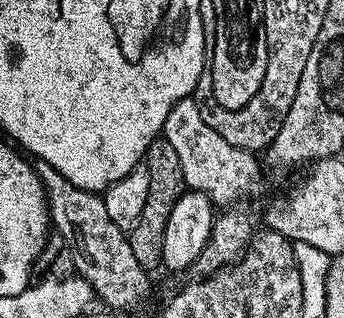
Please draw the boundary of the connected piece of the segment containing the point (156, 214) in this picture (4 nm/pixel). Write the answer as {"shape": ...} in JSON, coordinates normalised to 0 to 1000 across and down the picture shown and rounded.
{"shape":[[[462,428],[430,465],[419,516],[430,528],[430,629],[419,638],[419,667],[407,667],[407,692],[395,692],[372,745],[395,818],[407,818],[407,830],[430,855],[448,855],[448,846],[471,836],[477,717],[488,717],[488,679],[500,679],[500,654],[512,654],[512,629],[523,629],[544,582],[523,528],[523,500],[477,428]]]}

